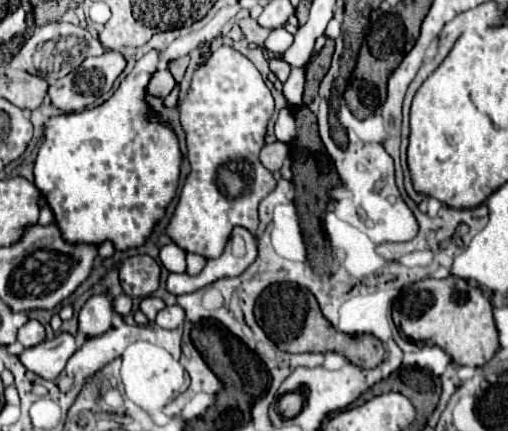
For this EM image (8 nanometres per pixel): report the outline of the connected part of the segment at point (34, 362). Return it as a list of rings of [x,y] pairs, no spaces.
[[[61,333],[51,341],[43,341],[35,347],[23,349],[17,357],[25,365],[25,369],[47,381],[53,381],[63,371],[67,359],[75,353],[75,349],[75,337],[71,337],[69,333]]]

